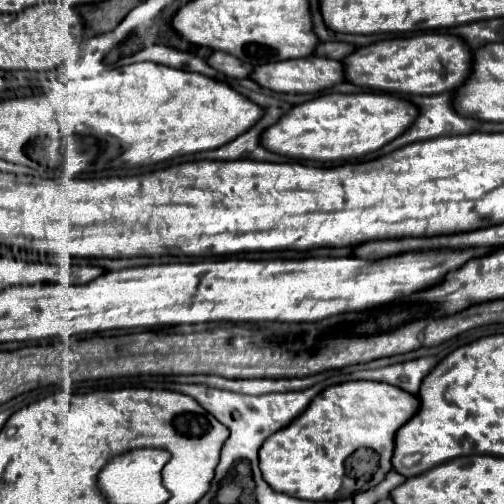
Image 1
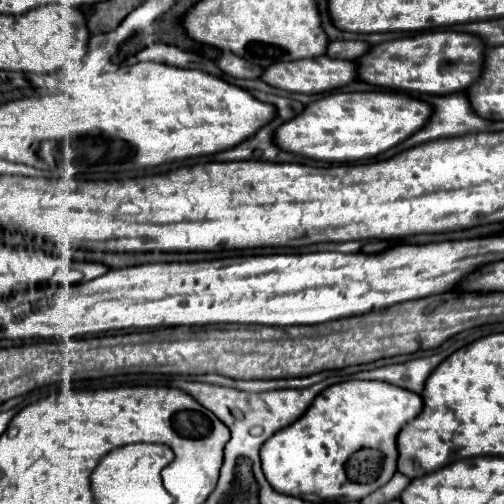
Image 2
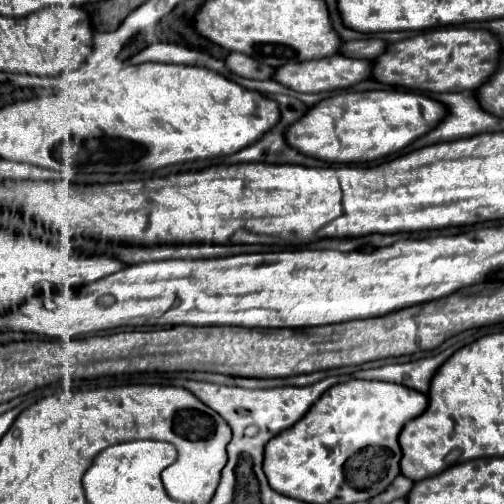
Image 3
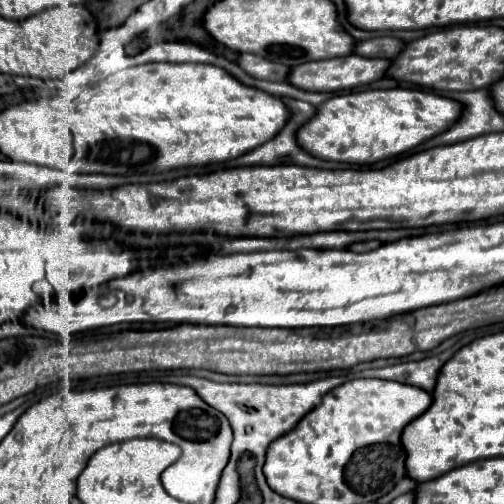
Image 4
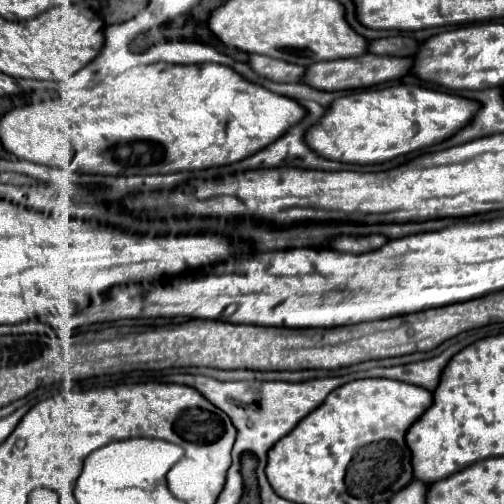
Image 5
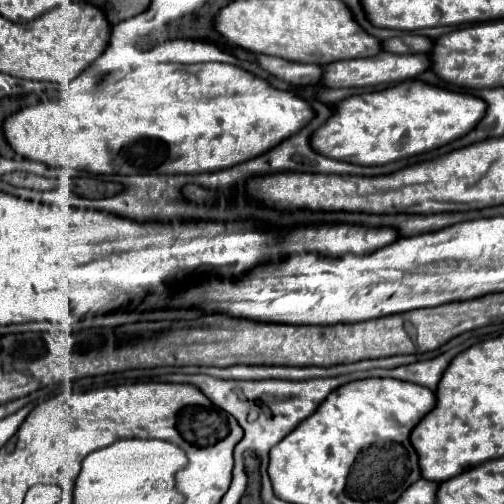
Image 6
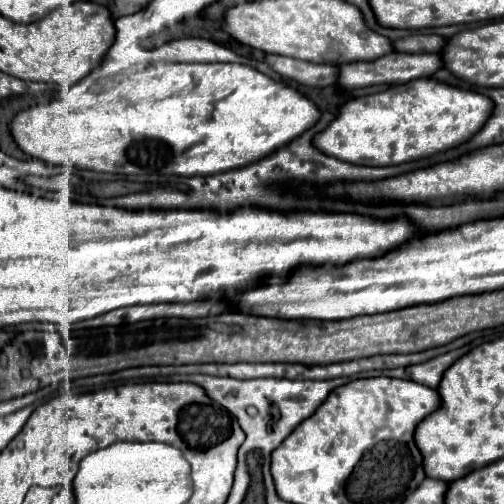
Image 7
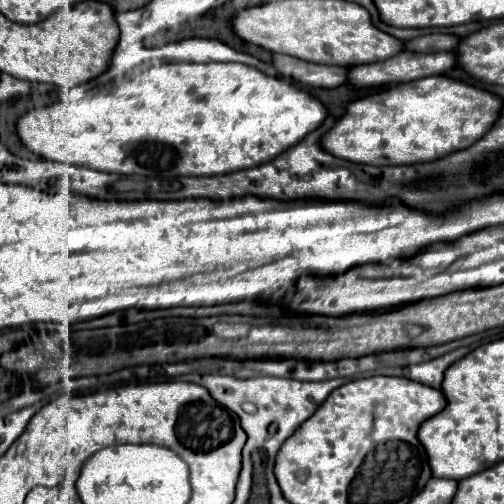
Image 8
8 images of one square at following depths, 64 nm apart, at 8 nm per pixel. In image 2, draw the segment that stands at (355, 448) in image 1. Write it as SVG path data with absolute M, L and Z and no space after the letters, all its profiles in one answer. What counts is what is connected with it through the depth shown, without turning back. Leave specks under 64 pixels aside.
M388 382L334 384L316 396L300 420L264 442L260 450L264 476L276 492L308 502L362 500L396 474L396 436L408 420L420 414L422 406L420 394Z

